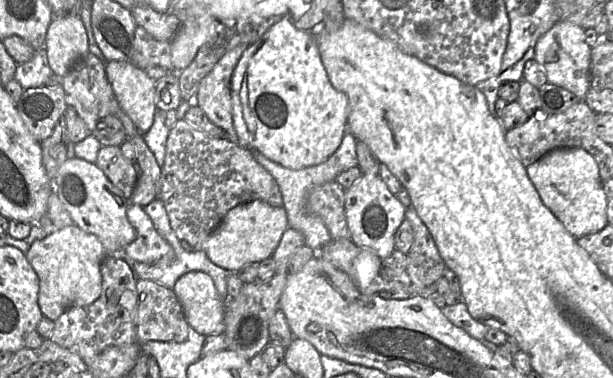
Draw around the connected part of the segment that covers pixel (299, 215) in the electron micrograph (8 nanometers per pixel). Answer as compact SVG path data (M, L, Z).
M346 132L339 148L328 159L320 164L302 169L284 167L266 158L259 151L252 150L256 160L270 173L280 188L289 227L301 232L305 238L305 245L313 250L321 250L332 240L332 237L321 218L307 209L308 195L313 188L335 180L342 171L358 166L356 144L357 139L351 133Z

